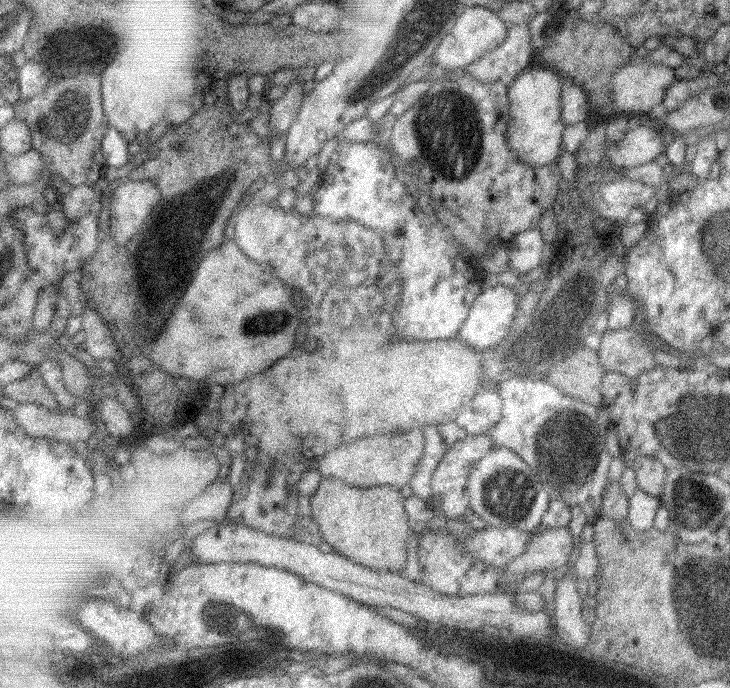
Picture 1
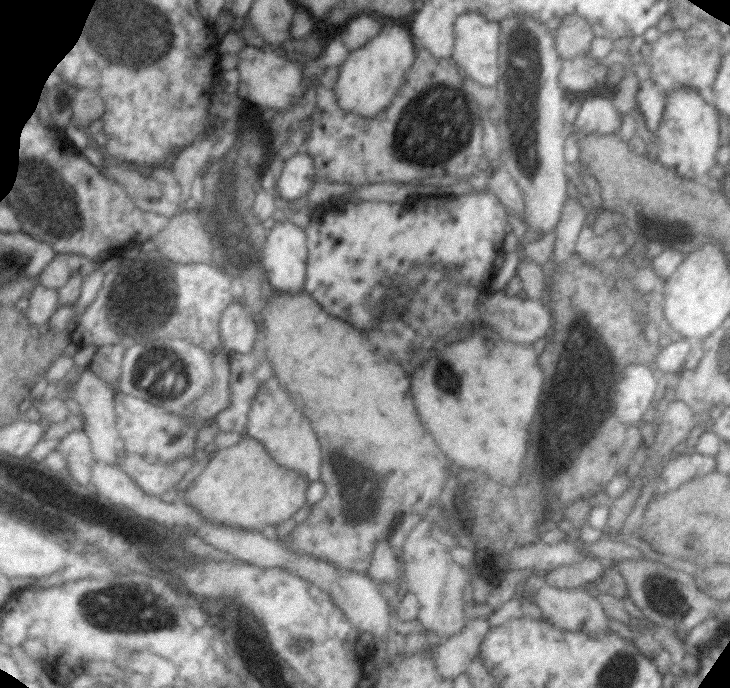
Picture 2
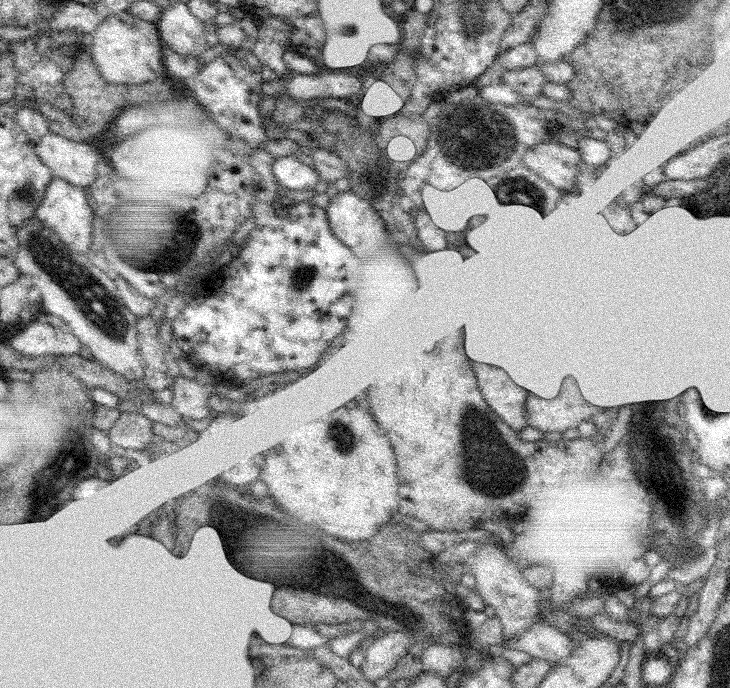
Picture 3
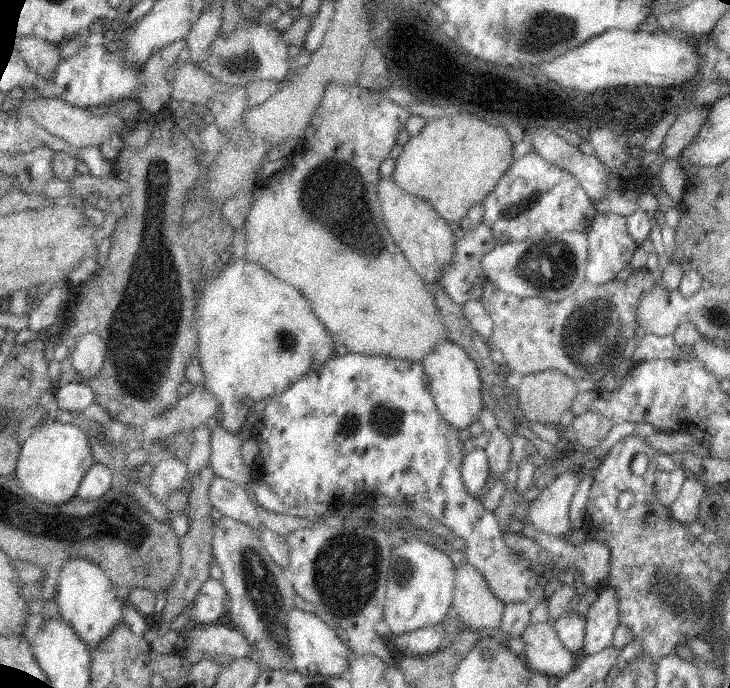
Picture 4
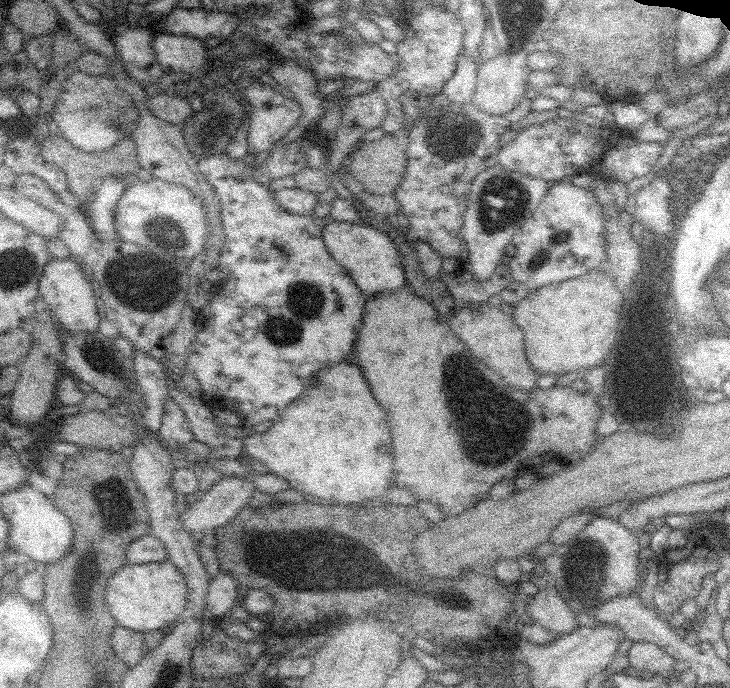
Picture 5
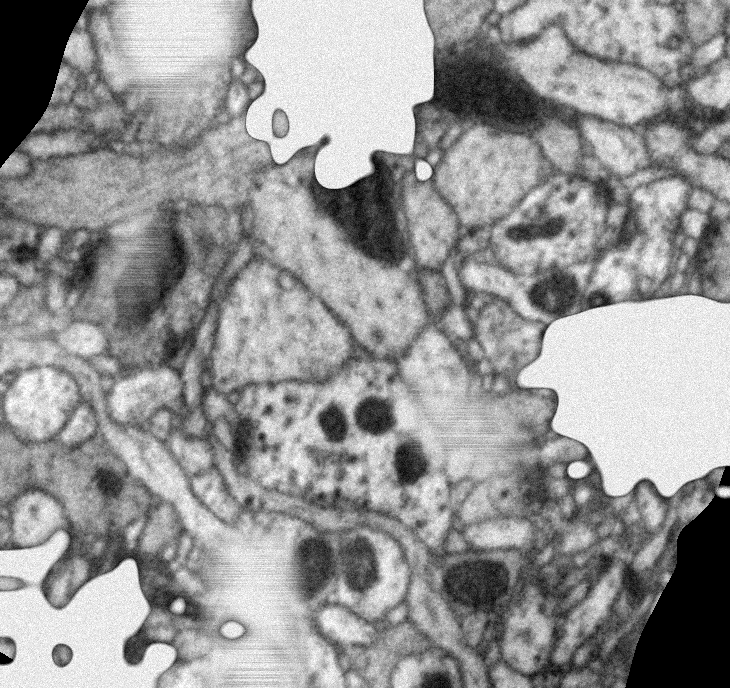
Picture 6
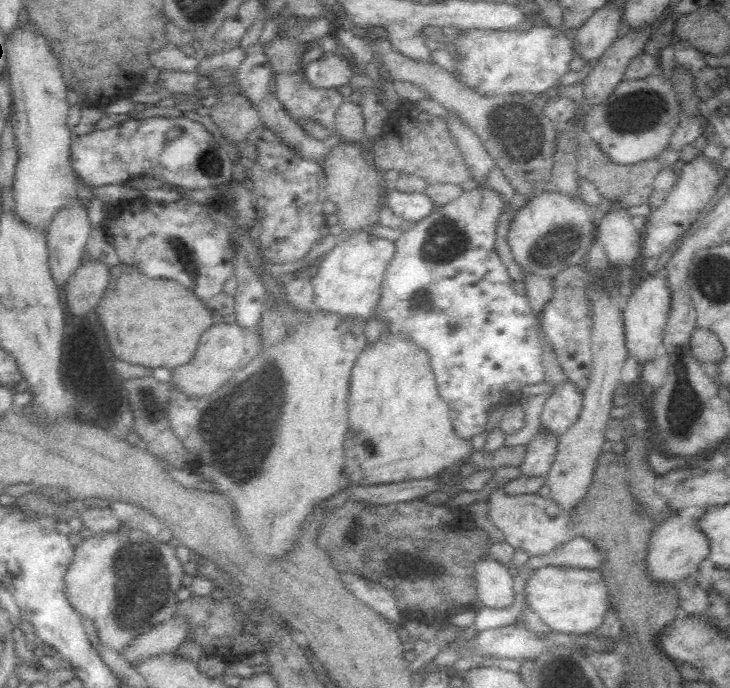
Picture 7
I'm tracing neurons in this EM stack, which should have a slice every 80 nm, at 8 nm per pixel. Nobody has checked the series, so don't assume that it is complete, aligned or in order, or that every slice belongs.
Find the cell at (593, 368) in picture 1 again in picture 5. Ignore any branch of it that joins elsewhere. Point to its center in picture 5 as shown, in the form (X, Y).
(379, 166)

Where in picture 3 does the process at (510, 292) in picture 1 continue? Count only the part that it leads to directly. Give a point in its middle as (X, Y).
(354, 220)

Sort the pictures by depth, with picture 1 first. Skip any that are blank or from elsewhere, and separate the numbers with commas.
1, 2, 3, 4, 5, 6, 7

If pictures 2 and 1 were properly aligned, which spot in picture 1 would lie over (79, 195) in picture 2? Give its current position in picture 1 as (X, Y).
(680, 407)

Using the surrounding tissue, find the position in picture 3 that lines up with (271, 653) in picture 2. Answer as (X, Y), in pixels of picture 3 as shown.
(662, 506)

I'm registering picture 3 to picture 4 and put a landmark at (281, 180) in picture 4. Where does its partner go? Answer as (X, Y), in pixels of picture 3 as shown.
(478, 519)

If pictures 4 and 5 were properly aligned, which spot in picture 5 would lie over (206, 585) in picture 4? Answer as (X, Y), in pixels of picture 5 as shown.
(82, 409)

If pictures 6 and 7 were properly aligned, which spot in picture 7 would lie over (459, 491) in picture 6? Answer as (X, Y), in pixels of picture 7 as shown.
(446, 189)

